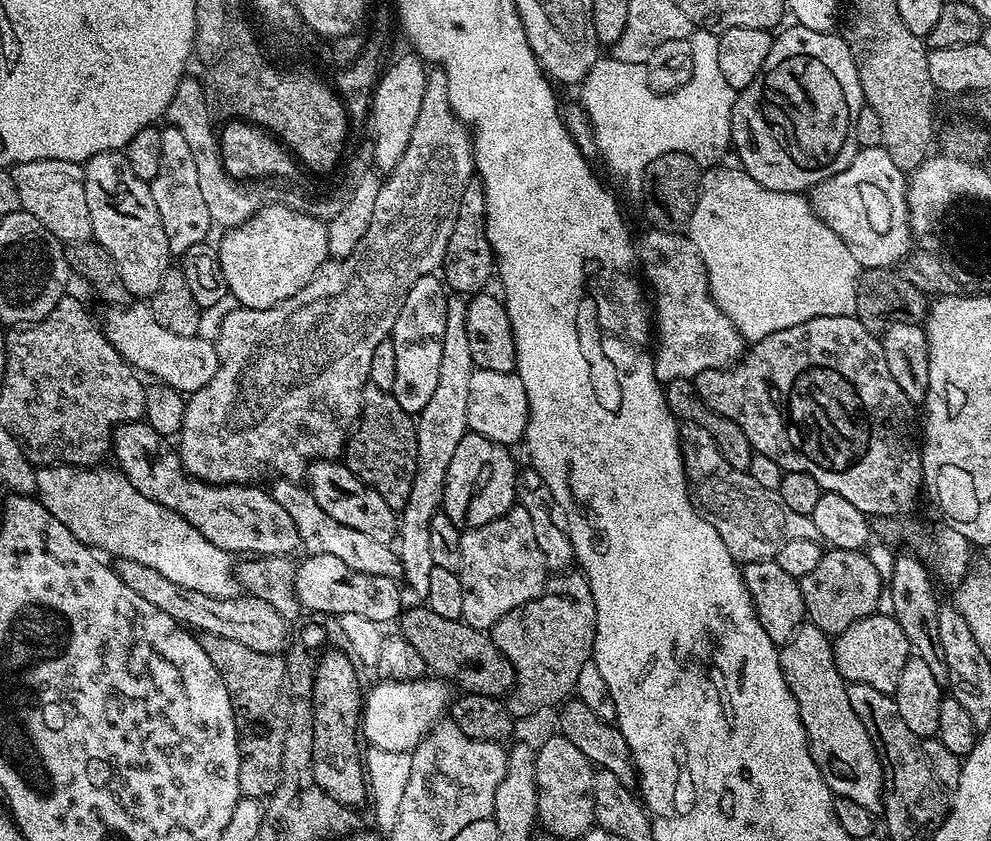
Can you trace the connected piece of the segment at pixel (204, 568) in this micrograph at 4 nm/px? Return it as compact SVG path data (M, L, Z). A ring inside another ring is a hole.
M71 466L45 467L38 476L40 483L38 488L38 498L46 506L46 510L50 514L54 514L54 518L58 518L58 522L65 524L75 536L93 549L101 550L100 548L105 548L106 551L112 552L111 555L113 557L125 556L128 559L134 559L136 562L140 562L143 566L150 566L151 569L158 570L158 573L162 574L165 578L170 578L170 580L176 582L178 586L189 588L192 591L201 591L202 594L214 597L231 597L233 595L232 588L234 589L234 564L233 561L228 561L231 560L229 553L225 552L224 549L220 548L218 545L212 544L208 541L199 530L194 526L187 524L178 513L172 512L168 508L164 508L156 503L156 501L143 496L143 494L139 492L130 481L128 481L128 477L125 476L123 472L119 470L113 470L113 472L111 472L110 469L104 467L105 466L96 466L93 468L73 468Z

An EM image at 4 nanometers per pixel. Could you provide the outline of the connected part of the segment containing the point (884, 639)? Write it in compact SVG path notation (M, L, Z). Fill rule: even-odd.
M873 614L854 622L845 632L835 637L832 653L838 670L845 681L854 684L874 686L874 690L895 693L898 678L902 675L902 666L906 666L910 655L910 645L902 626L898 626L891 614Z

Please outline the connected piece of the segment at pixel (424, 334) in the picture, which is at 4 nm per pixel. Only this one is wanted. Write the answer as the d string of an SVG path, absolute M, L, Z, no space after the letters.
M439 275L418 278L418 282L410 286L392 327L390 339L394 346L396 373L390 395L397 400L402 410L411 414L419 414L437 389L448 297L446 285Z

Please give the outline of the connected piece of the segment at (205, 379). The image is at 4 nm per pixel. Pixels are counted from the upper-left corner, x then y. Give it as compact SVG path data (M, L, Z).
M144 302L112 306L107 311L102 319L102 331L133 369L141 373L149 372L159 383L169 384L174 390L185 394L202 390L214 378L220 365L220 355L211 339L203 340L200 334L183 336L162 330L162 326L154 322L151 307Z

